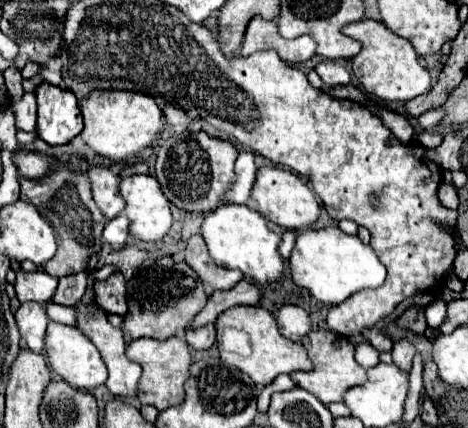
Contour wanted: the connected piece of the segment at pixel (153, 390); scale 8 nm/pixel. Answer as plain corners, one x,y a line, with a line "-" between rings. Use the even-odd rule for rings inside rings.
170,337
166,341
158,339
134,339
126,347
126,357
142,365
142,377
138,381
138,399
142,405
154,405
158,411
164,411
172,405
178,405
184,399
184,383
190,375
190,347
180,337

